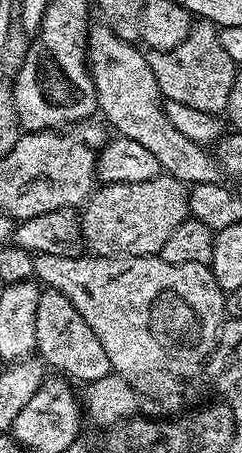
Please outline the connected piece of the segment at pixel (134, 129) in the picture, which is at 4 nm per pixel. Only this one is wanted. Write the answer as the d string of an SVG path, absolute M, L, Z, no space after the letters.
M105 22L91 27L90 37L86 39L86 65L90 67L90 77L94 83L94 93L98 99L97 111L106 115L106 120L117 135L140 142L144 150L156 158L159 169L167 176L175 176L187 186L213 184L219 179L220 168L215 157L210 156L205 147L192 138L180 134L172 126L166 114L166 107L158 89L156 74L152 74L150 61L143 49L131 41L120 38Z

